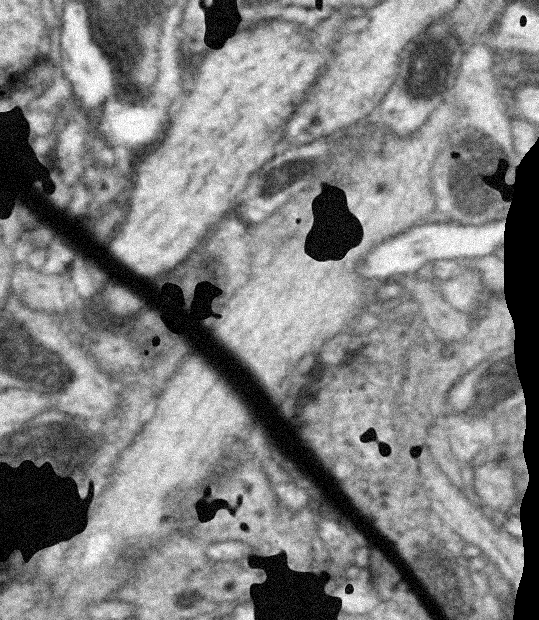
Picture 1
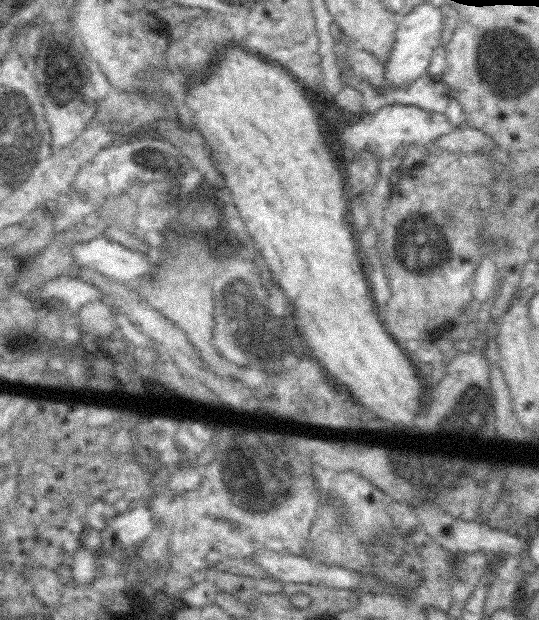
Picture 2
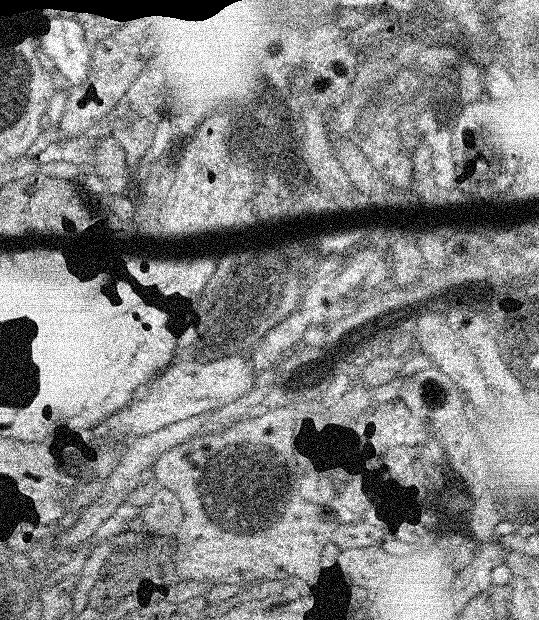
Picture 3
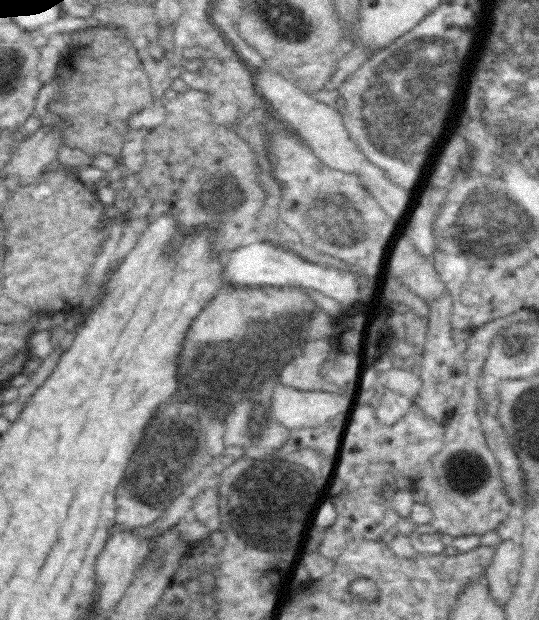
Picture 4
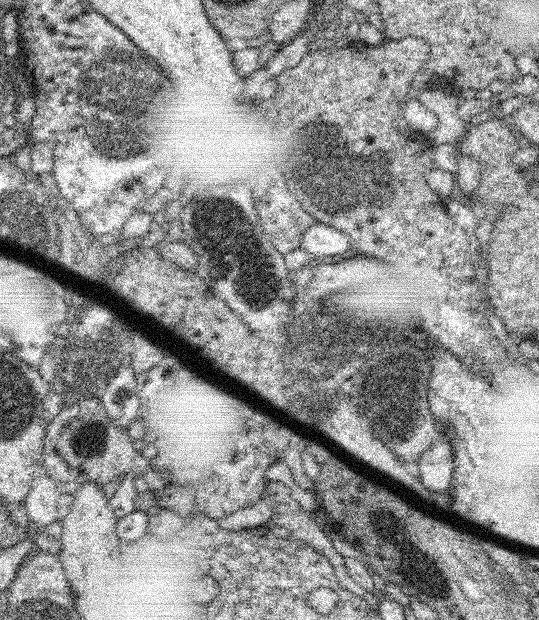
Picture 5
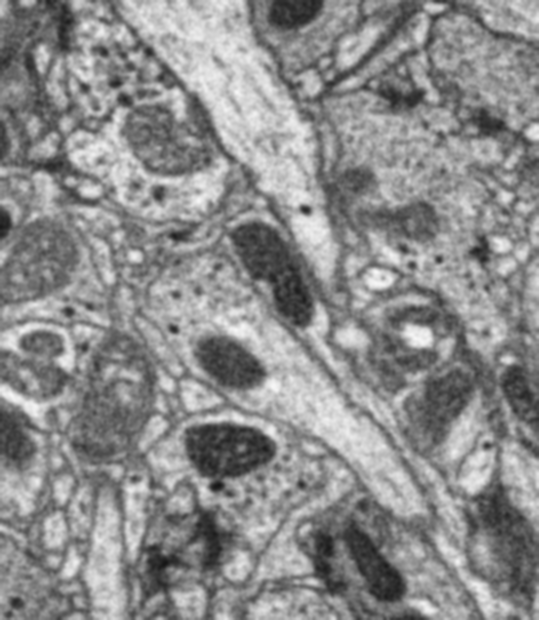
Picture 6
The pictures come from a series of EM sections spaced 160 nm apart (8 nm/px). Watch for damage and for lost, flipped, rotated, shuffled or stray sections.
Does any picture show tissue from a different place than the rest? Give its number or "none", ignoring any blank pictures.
none

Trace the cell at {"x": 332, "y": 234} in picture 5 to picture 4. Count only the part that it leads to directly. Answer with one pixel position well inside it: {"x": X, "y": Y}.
{"x": 260, "y": 264}

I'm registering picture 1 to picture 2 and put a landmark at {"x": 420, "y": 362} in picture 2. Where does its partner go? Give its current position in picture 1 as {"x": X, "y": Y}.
{"x": 68, "y": 290}

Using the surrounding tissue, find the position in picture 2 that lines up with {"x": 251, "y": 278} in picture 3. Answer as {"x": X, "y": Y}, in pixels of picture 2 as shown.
{"x": 249, "y": 322}

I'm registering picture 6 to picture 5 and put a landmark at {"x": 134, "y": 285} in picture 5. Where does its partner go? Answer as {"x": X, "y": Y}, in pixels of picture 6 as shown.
{"x": 179, "y": 297}

